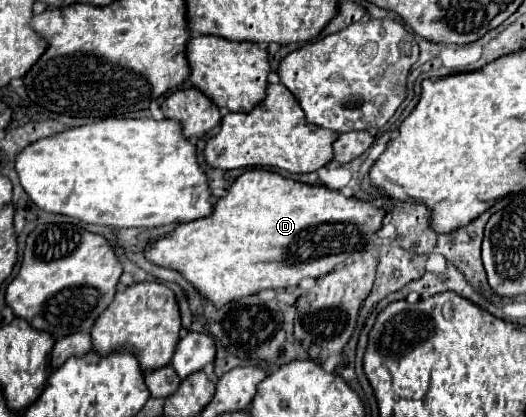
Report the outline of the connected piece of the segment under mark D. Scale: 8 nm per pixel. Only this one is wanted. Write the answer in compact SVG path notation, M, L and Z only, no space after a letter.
M251 169L241 173L223 197L213 205L213 213L189 223L179 223L169 235L157 239L145 257L165 269L179 271L213 307L221 309L229 301L253 295L261 289L295 287L305 277L323 277L341 261L363 251L365 243L375 237L383 221L383 213L371 203L343 197L323 185L305 185L285 179L267 169Z

